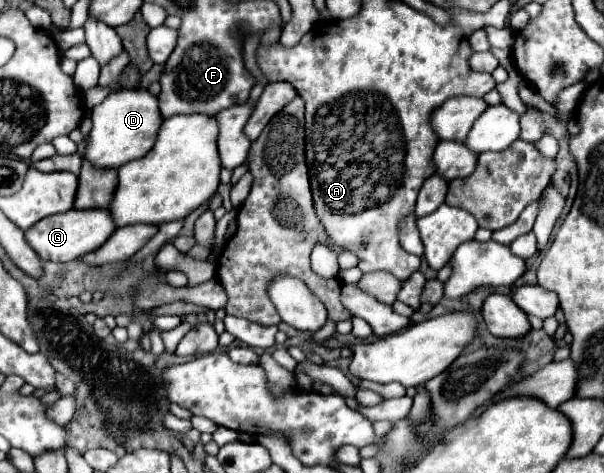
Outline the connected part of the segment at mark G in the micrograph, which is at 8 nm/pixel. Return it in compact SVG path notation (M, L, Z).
M70 209L60 215L50 215L42 221L38 221L34 227L24 231L26 241L30 247L46 261L74 261L80 259L96 249L100 249L102 243L110 239L110 235L116 231L114 219L110 217L110 209Z

